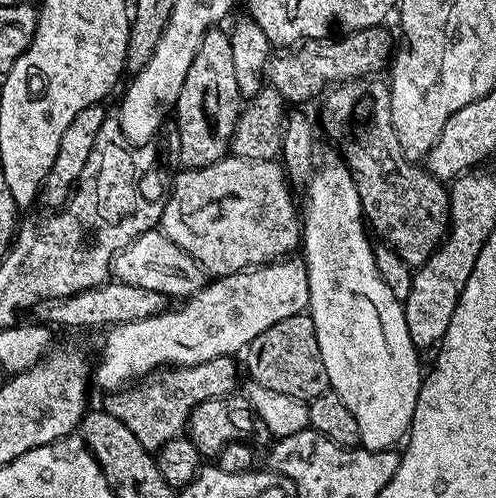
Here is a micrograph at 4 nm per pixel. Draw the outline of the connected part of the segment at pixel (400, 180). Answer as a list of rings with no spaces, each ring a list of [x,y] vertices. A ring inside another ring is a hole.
[[[369,76],[337,85],[331,91],[333,94],[327,95],[324,122],[337,148],[344,150],[348,146],[346,165],[354,176],[364,216],[371,229],[384,237],[381,239],[402,256],[407,266],[419,268],[448,233],[448,213],[452,208],[448,202],[450,190],[427,169],[409,162],[402,152],[398,132],[394,132],[394,116],[390,116],[389,83],[382,79]]]

